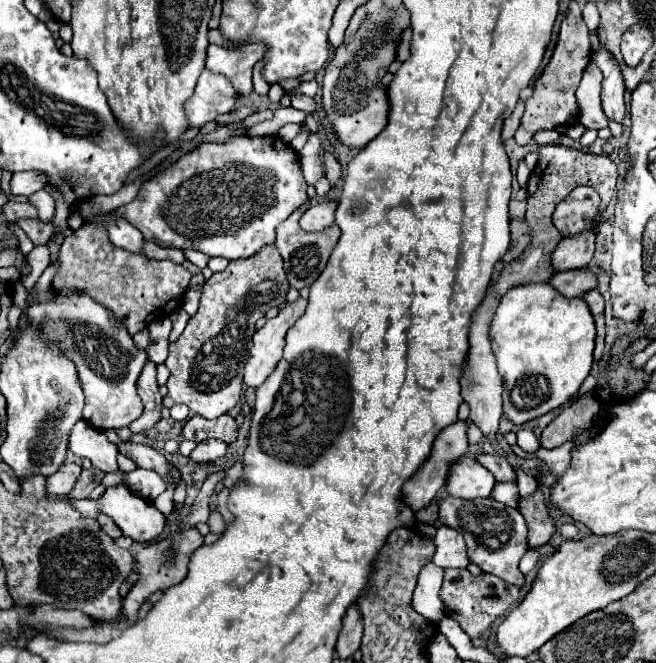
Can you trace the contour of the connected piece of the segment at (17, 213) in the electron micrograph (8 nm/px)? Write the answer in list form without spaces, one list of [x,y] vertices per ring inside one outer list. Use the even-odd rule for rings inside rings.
[[[10,200],[6,206],[4,206],[4,214],[6,214],[6,220],[8,222],[18,222],[20,218],[36,218],[38,216],[38,210],[32,206],[32,204],[20,204],[20,202],[14,202]]]

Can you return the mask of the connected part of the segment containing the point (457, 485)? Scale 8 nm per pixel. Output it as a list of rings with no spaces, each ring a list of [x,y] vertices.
[[[462,456],[450,466],[446,490],[450,496],[472,500],[486,498],[494,484],[496,484],[494,476],[484,466],[480,466],[476,460],[468,456]]]

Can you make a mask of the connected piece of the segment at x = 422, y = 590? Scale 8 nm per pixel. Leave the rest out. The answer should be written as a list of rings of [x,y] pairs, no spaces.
[[[426,564],[418,574],[418,584],[412,598],[412,608],[422,614],[430,622],[440,622],[444,618],[444,606],[440,602],[440,586],[442,586],[444,569]]]

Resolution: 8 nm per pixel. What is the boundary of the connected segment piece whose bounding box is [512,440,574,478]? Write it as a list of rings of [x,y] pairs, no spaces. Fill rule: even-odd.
[[[571,440],[552,450],[540,448],[534,454],[524,452],[518,445],[516,445],[516,448],[512,448],[512,450],[517,456],[524,459],[531,459],[534,457],[542,459],[551,468],[552,474],[556,478],[559,478],[570,464],[570,452],[573,446],[574,442]]]

